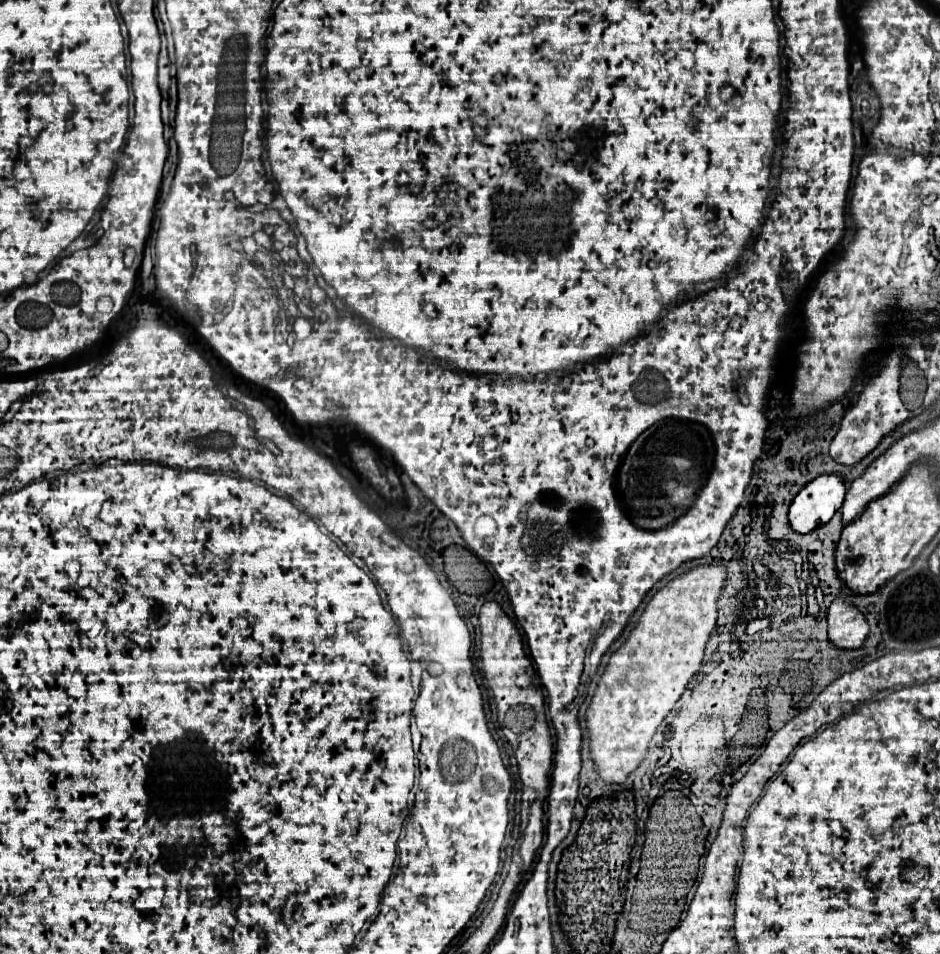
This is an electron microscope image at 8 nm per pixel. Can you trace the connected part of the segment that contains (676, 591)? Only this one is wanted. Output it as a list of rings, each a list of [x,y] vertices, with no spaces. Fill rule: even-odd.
[[[704,564],[690,568],[678,578],[670,580],[664,588],[660,588],[648,606],[644,608],[636,628],[630,632],[626,642],[610,656],[610,662],[598,682],[598,688],[592,696],[592,704],[586,712],[588,732],[590,732],[590,754],[598,768],[598,774],[612,784],[620,784],[628,778],[628,774],[642,762],[650,738],[656,732],[658,724],[666,718],[666,714],[674,708],[676,700],[684,692],[690,678],[700,670],[706,642],[716,628],[718,616],[718,600],[726,582],[726,564]]]

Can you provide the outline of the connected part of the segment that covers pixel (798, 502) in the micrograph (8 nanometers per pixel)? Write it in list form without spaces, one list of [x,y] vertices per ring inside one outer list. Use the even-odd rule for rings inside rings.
[[[822,474],[808,482],[794,498],[788,522],[792,530],[806,534],[826,524],[842,506],[846,494],[846,480],[842,474]]]

